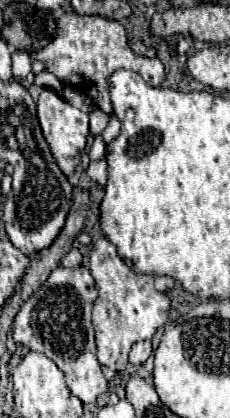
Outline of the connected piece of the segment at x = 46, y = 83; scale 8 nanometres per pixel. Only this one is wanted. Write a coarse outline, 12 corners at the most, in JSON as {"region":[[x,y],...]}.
{"region":[[48,71],[34,77],[36,87],[60,91],[62,83]]}

